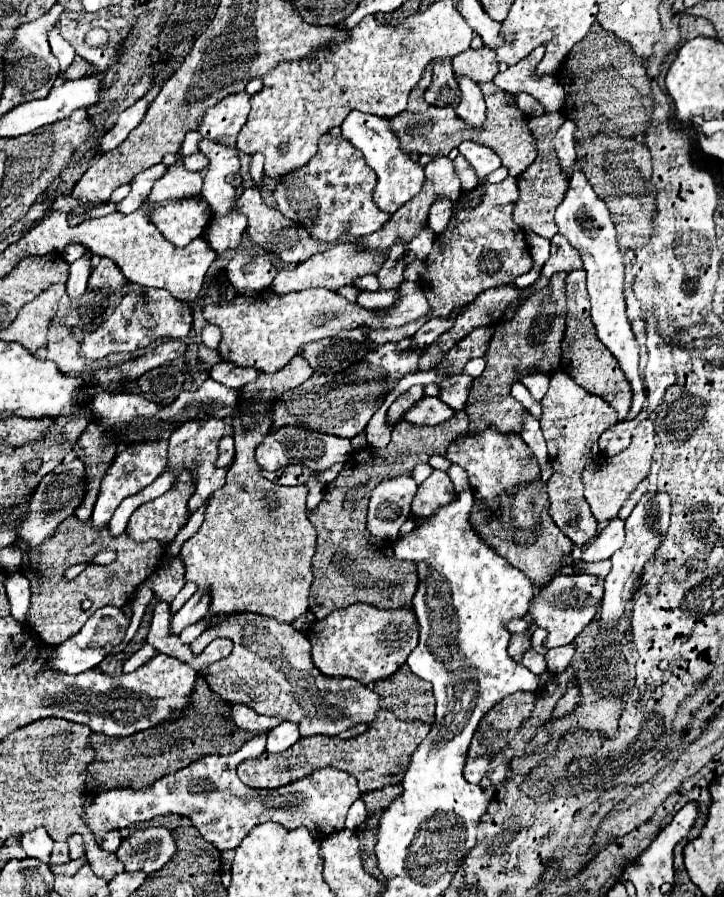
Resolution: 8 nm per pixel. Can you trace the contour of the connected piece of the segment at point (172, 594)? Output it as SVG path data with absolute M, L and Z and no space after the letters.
M176 556L170 562L158 562L158 566L154 568L154 572L148 578L152 592L164 600L164 602L172 602L176 598L176 594L182 590L184 582L184 562L180 560L180 556Z

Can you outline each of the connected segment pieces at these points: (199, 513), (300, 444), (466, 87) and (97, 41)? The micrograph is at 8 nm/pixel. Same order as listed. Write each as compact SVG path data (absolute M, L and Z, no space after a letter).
M208 500L204 502L204 506L200 506L200 510L196 510L196 512L191 515L186 526L184 526L184 528L182 528L178 533L176 542L174 542L174 544L170 544L170 554L174 554L174 556L176 556L176 554L180 552L180 546L182 546L186 540L198 531L204 520L206 506L208 506Z
M282 426L280 430L270 430L264 436L264 442L258 444L256 448L256 462L262 470L278 470L288 464L302 464L308 466L310 470L326 470L336 462L346 462L346 458L352 454L352 446L348 438L338 438L338 436L328 436L320 432L312 432L304 426Z
M456 76L456 80L458 80L460 92L462 92L462 98L458 104L458 116L472 126L480 126L486 118L482 90L468 76Z
M102 28L90 30L90 32L86 34L86 44L90 44L90 46L104 46L104 44L108 44L108 34L106 34L106 30L102 30Z

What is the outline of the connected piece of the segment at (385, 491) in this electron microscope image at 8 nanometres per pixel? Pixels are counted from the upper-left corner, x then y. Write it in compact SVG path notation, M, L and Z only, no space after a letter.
M398 476L382 480L370 496L368 530L374 536L396 540L400 526L410 516L410 504L416 496L418 484L412 476Z

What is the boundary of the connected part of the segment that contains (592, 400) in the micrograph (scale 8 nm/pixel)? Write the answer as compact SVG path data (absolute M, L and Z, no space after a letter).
M562 370L552 374L550 388L542 398L542 418L540 418L542 432L546 436L548 450L550 450L552 470L554 470L550 482L546 484L546 490L550 496L550 516L554 524L576 546L588 544L598 534L596 518L592 516L590 506L582 494L582 470L598 456L600 452L598 438L604 430L614 426L616 418L618 414L608 402L586 392L568 374L564 374Z

